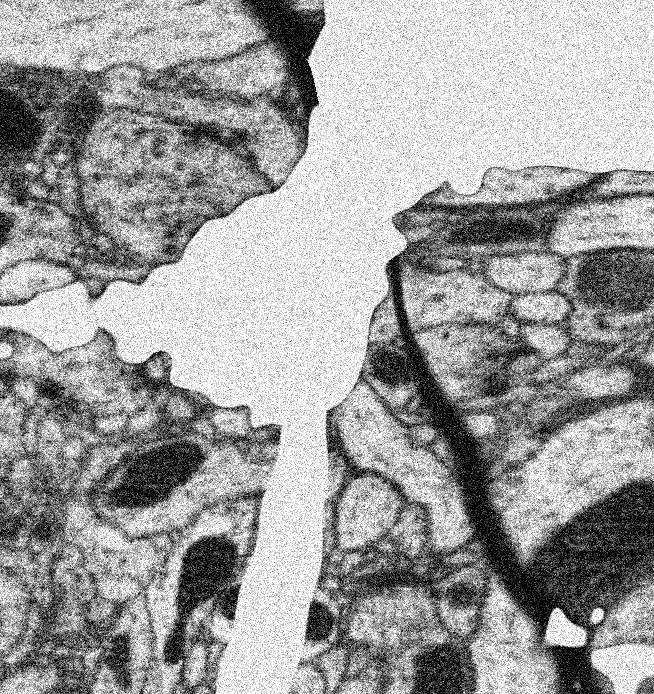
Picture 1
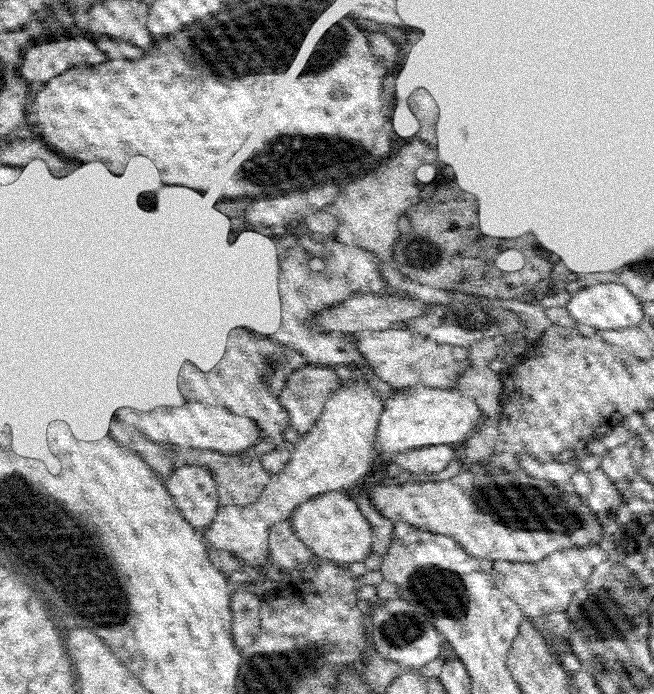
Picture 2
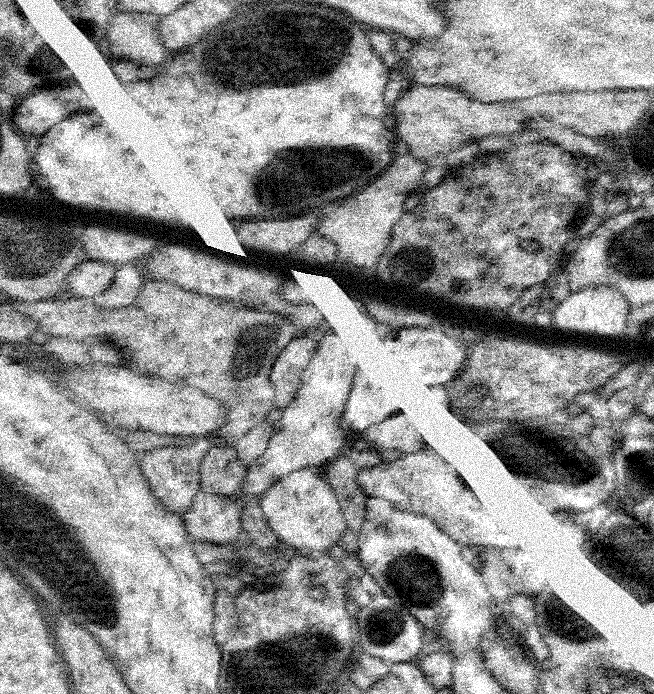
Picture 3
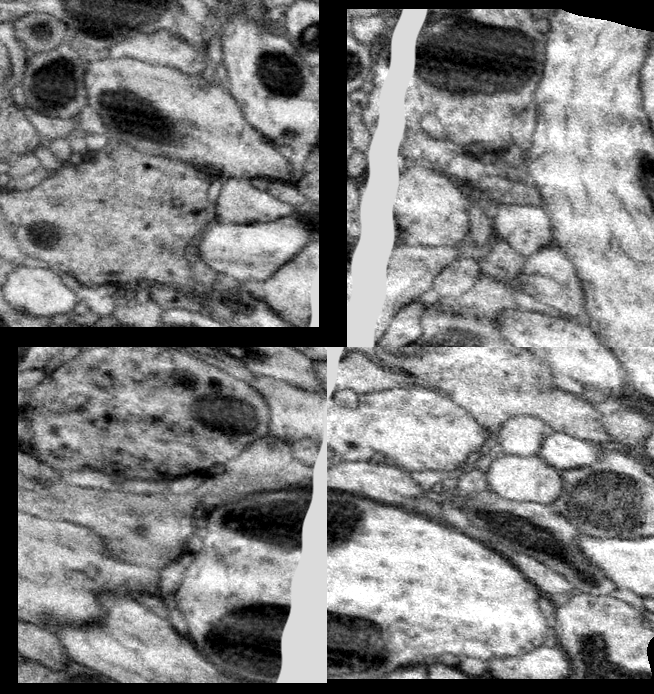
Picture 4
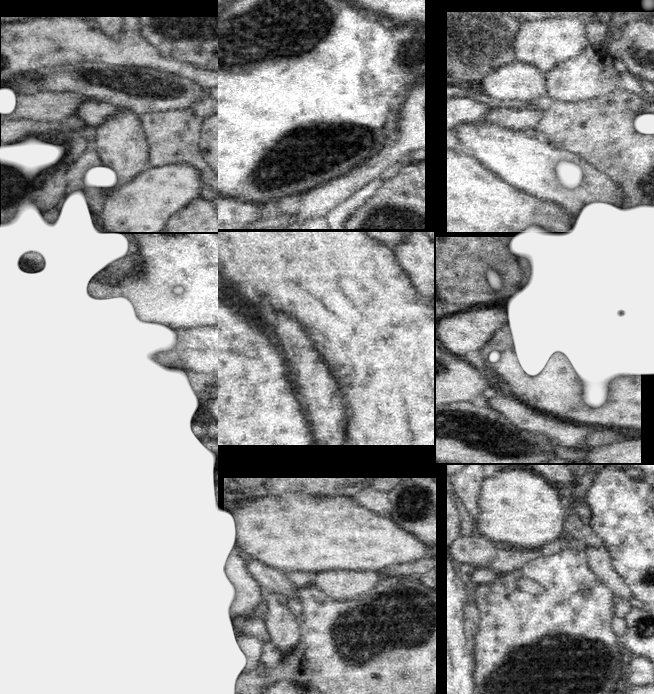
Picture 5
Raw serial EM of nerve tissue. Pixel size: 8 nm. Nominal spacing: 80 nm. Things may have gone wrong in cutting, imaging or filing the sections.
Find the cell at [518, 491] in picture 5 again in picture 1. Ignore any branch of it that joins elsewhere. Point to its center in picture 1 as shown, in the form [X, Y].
[365, 508]

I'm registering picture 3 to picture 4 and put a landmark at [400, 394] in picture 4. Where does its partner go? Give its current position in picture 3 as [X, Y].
[250, 283]

